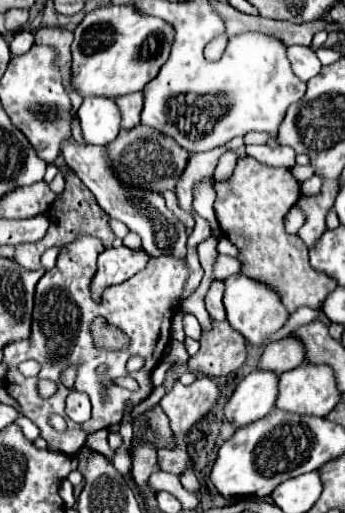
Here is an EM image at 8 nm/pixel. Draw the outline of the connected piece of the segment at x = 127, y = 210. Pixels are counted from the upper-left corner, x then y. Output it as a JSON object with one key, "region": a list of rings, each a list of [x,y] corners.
{"region":[[[69,137],[69,139],[63,141],[61,155],[63,155],[67,167],[73,169],[79,175],[79,179],[97,197],[97,203],[101,205],[101,209],[107,211],[111,217],[123,221],[133,233],[137,233],[143,241],[143,249],[151,257],[161,257],[161,255],[169,253],[177,259],[185,259],[185,243],[187,243],[185,225],[165,207],[163,195],[147,193],[143,189],[127,189],[127,185],[123,185],[111,173],[103,147],[91,147],[91,145],[87,147],[87,145],[77,143],[73,137]]]}

